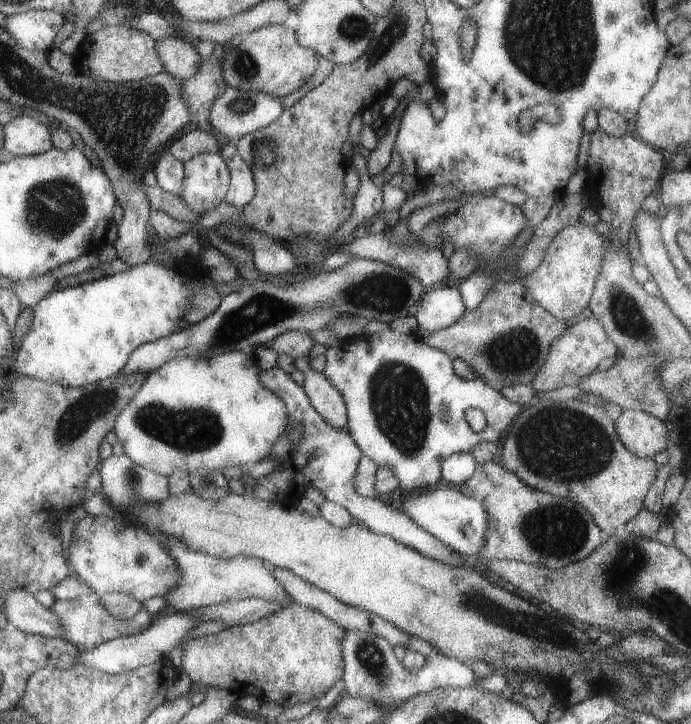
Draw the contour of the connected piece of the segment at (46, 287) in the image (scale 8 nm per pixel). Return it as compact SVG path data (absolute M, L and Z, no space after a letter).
M50 273L30 279L16 280L12 284L12 292L21 306L30 309L49 296L54 288L56 288L56 280Z

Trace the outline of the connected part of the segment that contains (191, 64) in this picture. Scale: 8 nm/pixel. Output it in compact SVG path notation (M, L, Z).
M174 34L156 40L156 56L162 62L163 72L178 82L192 78L201 64L194 42Z

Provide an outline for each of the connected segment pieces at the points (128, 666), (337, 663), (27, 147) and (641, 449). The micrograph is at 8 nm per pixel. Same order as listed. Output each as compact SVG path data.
M175 610L169 614L160 615L160 618L153 620L151 626L143 632L132 634L130 636L122 636L120 638L108 640L91 650L80 650L76 654L74 666L86 666L92 670L106 672L106 674L118 674L122 671L134 670L140 666L155 662L160 658L168 658L173 648L176 648L194 628L198 620L190 618L186 614L180 614Z
M290 602L278 612L244 625L228 627L218 634L194 638L182 648L182 672L186 672L193 687L218 686L233 691L239 698L254 696L259 703L272 700L283 708L306 703L309 699L324 696L338 680L342 679L344 658L342 638L346 629L324 614Z
M16 116L2 128L3 151L13 156L36 155L53 148L50 127L32 116Z
M623 410L615 430L622 445L642 459L653 458L670 445L665 422L643 411Z

